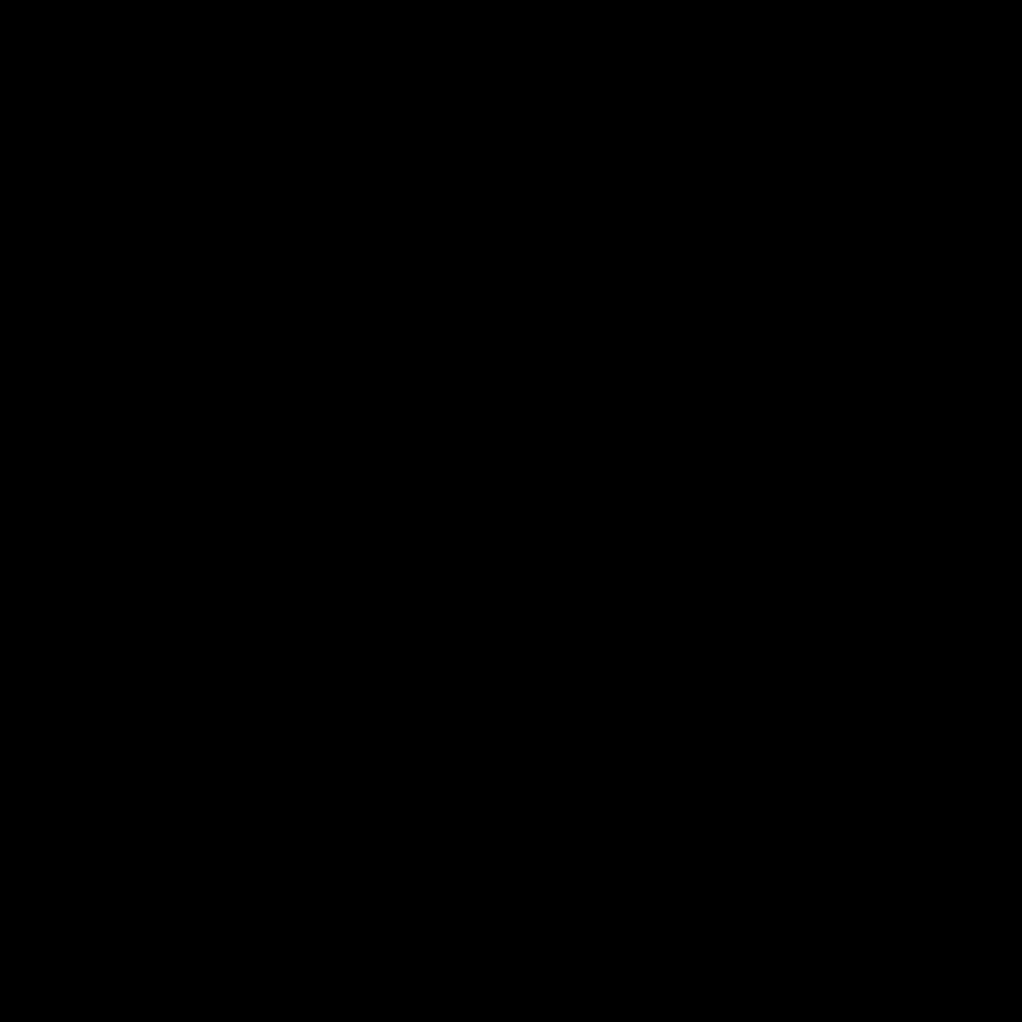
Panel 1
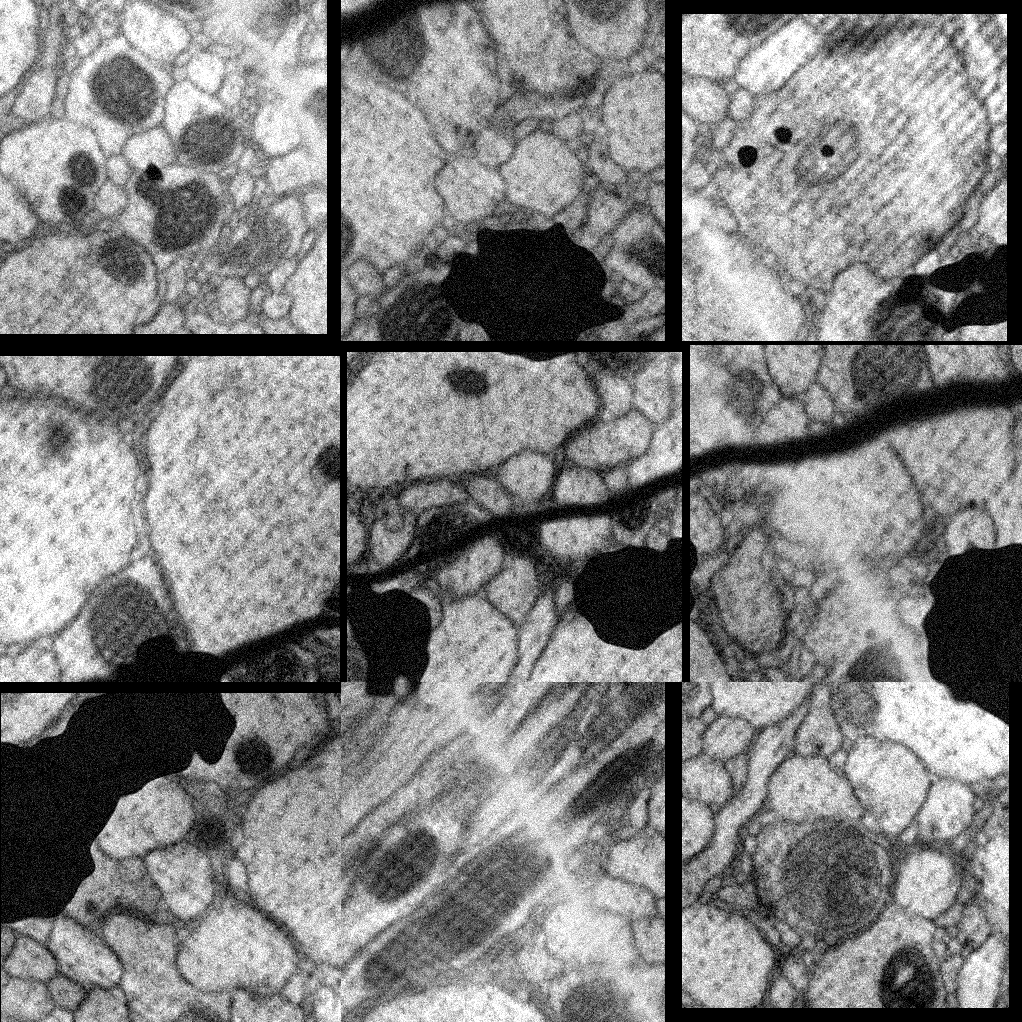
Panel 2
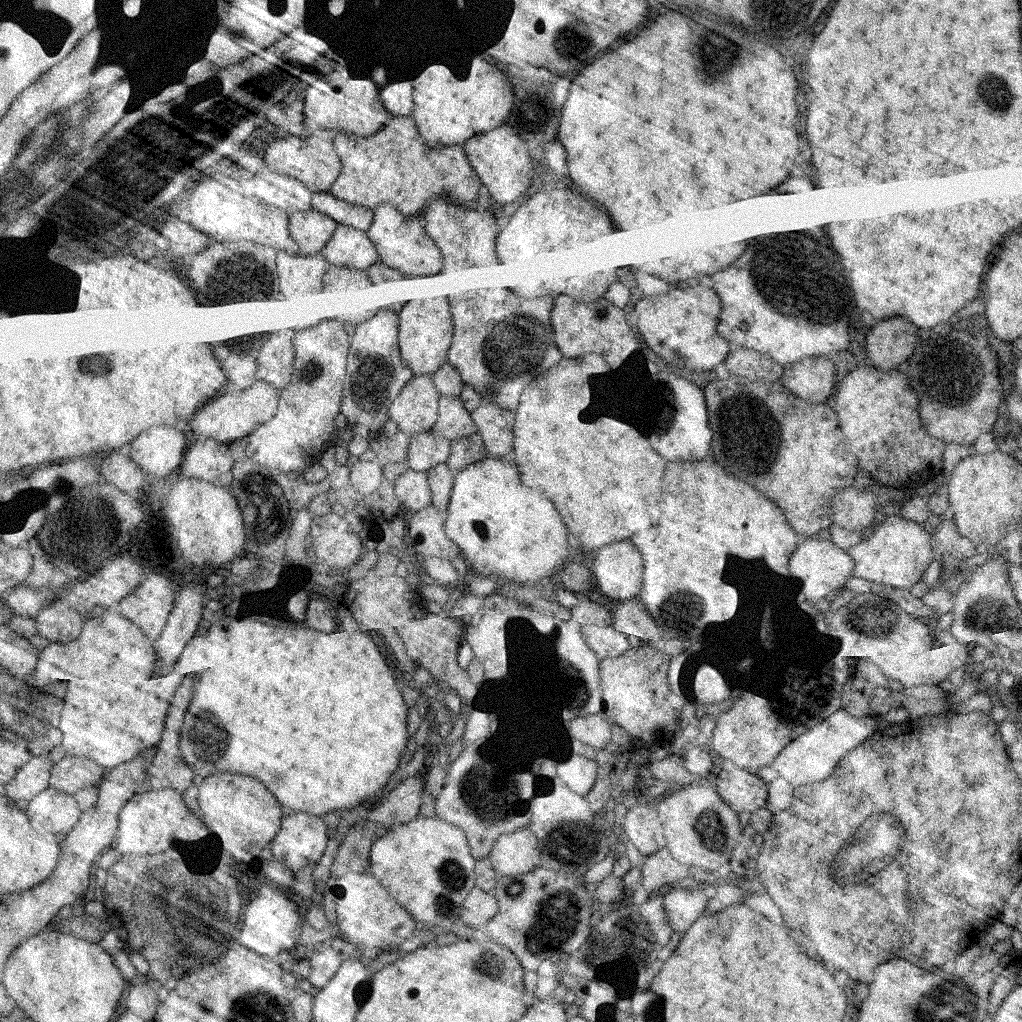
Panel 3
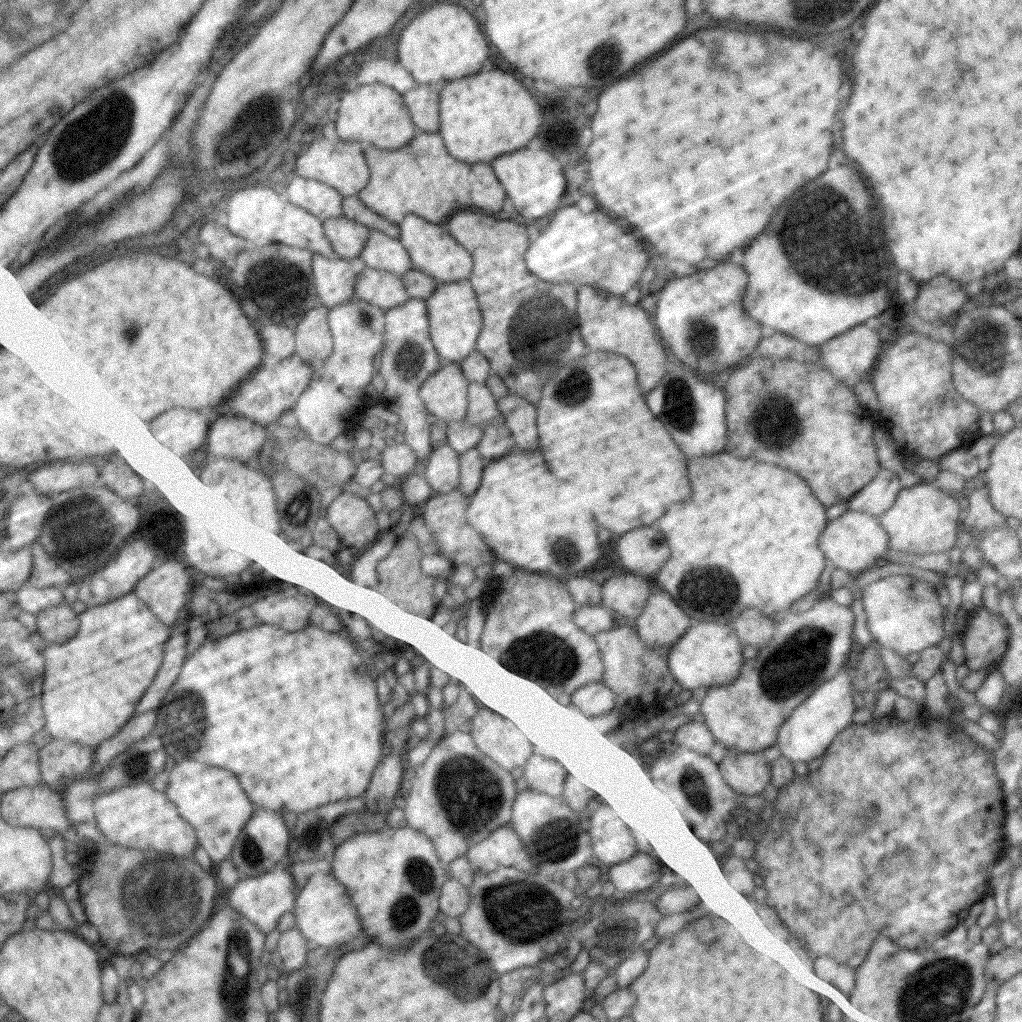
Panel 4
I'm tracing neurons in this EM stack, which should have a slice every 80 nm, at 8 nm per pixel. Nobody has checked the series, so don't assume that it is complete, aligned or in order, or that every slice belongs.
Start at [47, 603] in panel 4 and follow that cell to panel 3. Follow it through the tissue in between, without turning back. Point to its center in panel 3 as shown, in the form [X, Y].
[25, 602]

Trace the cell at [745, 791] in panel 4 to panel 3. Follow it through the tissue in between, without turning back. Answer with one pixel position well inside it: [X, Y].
[745, 791]

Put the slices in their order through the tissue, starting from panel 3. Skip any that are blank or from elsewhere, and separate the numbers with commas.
3, 2, 4

